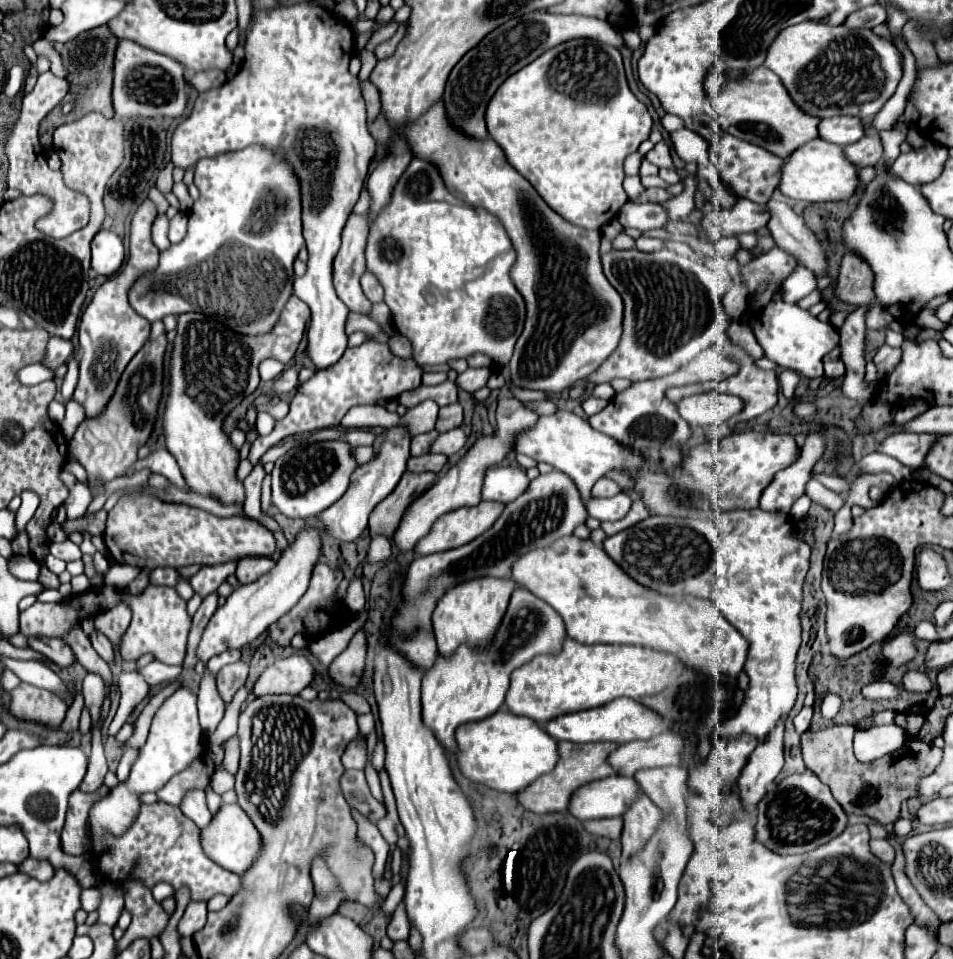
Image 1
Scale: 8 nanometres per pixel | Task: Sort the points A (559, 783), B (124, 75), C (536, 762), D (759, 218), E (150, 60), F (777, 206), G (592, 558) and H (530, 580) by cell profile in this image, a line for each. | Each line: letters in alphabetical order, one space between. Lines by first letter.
A
B E
C
D
F
G H

